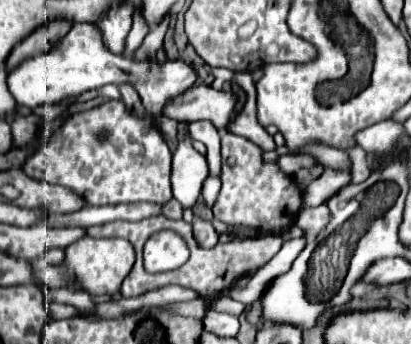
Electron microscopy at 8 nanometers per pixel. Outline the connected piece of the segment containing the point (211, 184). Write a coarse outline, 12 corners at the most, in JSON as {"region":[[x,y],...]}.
{"region":[[210,175],[202,189],[206,207],[214,205],[220,179]]}

